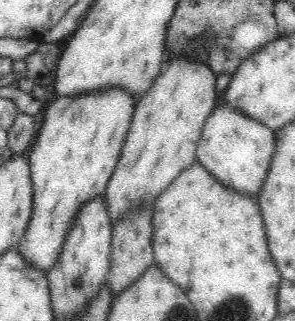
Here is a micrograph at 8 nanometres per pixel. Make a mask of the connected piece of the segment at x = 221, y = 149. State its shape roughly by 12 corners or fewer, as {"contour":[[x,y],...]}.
{"contour":[[218,102],[197,162],[226,188],[258,199],[275,132]]}

